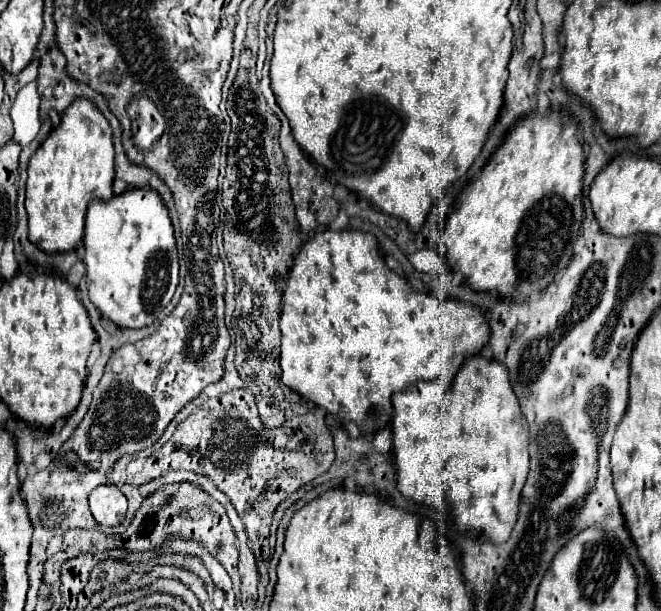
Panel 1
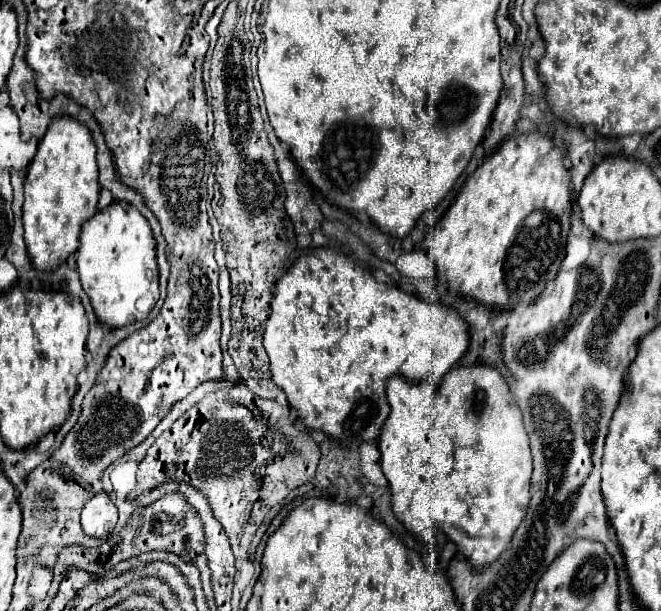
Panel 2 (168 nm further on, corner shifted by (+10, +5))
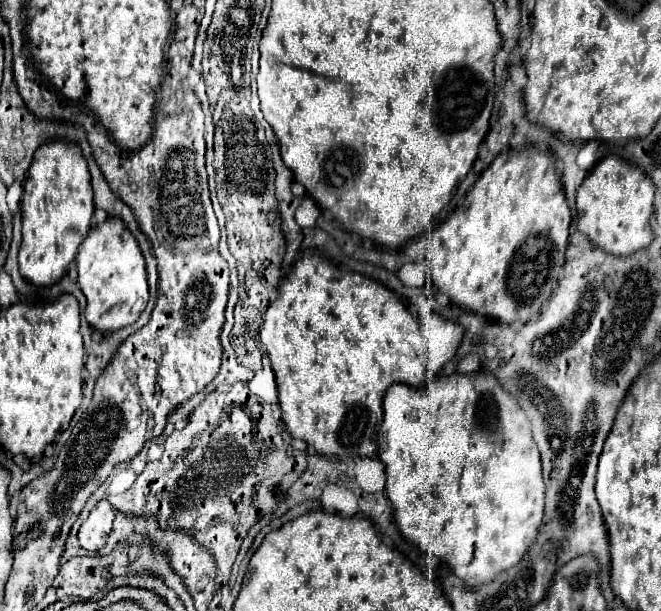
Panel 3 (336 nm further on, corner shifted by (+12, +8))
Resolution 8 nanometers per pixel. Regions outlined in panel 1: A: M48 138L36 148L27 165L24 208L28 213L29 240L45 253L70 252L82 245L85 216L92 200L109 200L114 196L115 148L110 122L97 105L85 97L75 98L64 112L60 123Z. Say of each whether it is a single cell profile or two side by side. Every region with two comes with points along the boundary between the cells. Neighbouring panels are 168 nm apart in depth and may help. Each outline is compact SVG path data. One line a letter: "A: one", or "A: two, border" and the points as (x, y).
A: one

